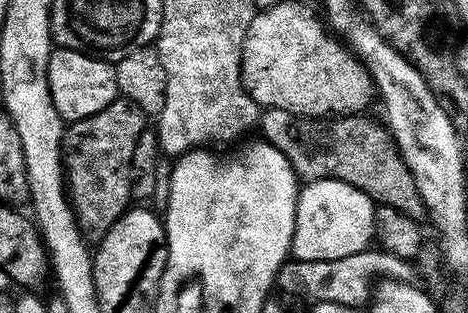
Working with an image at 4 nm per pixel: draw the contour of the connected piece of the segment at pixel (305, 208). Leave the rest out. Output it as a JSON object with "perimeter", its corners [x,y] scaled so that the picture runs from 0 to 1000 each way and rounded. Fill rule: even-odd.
{"perimeter":[[[690,572],[645,588],[635,620],[624,818],[637,834],[705,834],[791,792],[801,770],[806,665],[782,617],[731,578]]]}

